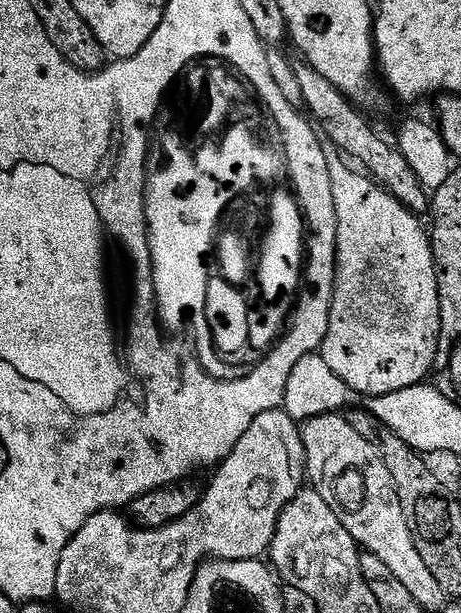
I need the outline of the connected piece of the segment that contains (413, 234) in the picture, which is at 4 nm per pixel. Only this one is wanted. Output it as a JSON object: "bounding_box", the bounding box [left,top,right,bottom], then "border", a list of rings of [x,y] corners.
{"bounding_box":[319,139,441,398],"border":[[[322,139],[323,154],[327,158],[327,170],[331,174],[331,198],[335,198],[335,218],[337,219],[337,269],[335,270],[335,290],[331,302],[331,322],[327,326],[327,338],[321,343],[319,355],[347,382],[347,386],[361,398],[371,396],[386,396],[395,394],[399,390],[407,390],[411,386],[422,383],[428,372],[434,371],[433,363],[441,337],[441,323],[439,322],[439,286],[437,285],[437,267],[433,265],[433,245],[430,233],[420,224],[418,217],[405,208],[392,196],[388,190],[382,188],[376,180],[370,178],[364,171],[349,168],[339,159],[341,152],[335,142]]]}

